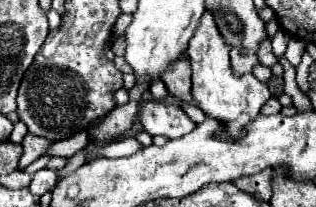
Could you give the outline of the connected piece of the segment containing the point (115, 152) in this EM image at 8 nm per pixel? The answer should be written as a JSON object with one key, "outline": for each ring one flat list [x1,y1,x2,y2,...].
{"outline":[[121,138,119,142,111,142,105,146,87,146,87,158,95,158,95,156,107,156,107,158,115,158,115,156,129,156,139,152,143,146,135,140,135,138]]}

